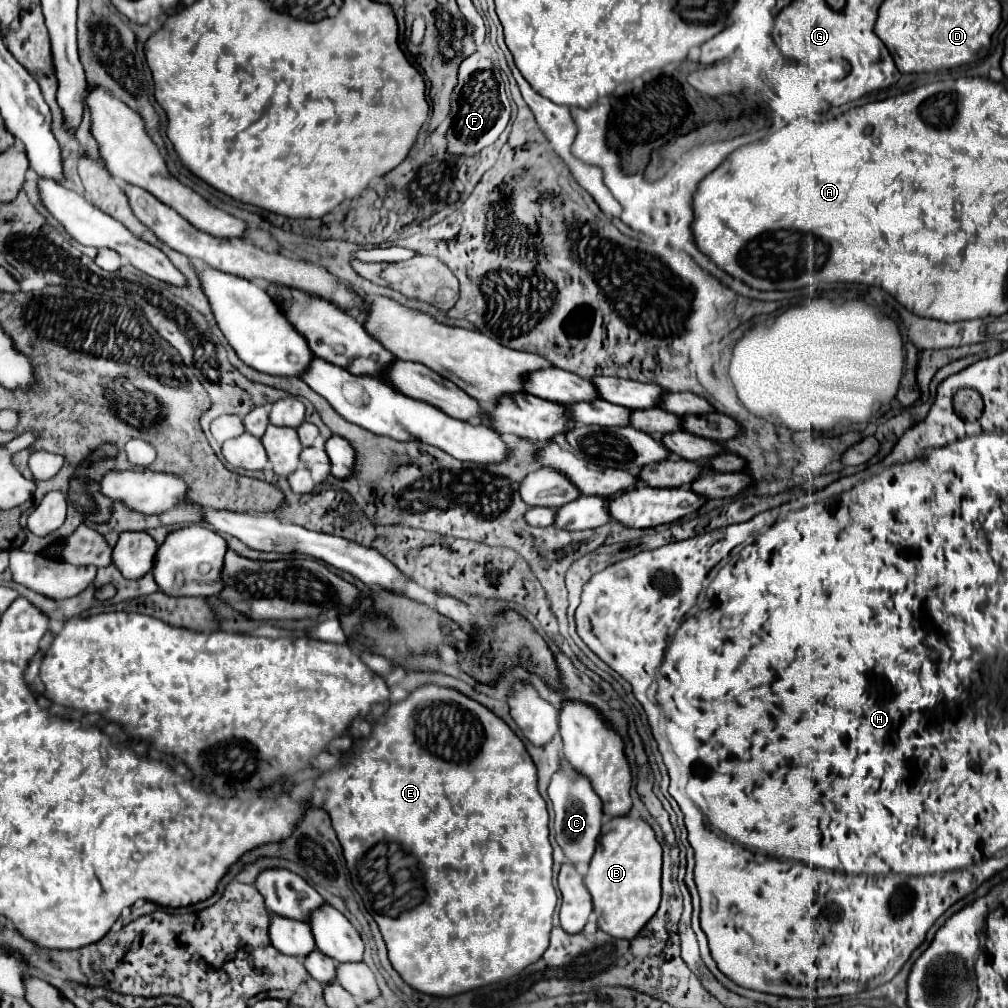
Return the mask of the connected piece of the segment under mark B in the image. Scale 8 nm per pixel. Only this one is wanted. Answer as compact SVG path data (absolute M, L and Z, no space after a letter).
M616 817L602 825L598 849L590 861L584 885L592 895L598 927L610 937L634 939L654 917L660 905L660 873L662 873L662 847L654 837L652 827L638 819Z

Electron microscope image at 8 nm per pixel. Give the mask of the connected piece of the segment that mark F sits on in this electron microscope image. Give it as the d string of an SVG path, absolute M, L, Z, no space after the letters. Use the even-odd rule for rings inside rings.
M476 51L460 65L458 85L452 93L452 115L454 125L452 125L452 137L448 139L448 151L454 155L480 153L484 147L492 145L508 125L510 103L506 99L506 93L500 93L500 83L492 75L490 59L484 57L482 51ZM492 97L504 97L504 99L492 99Z

